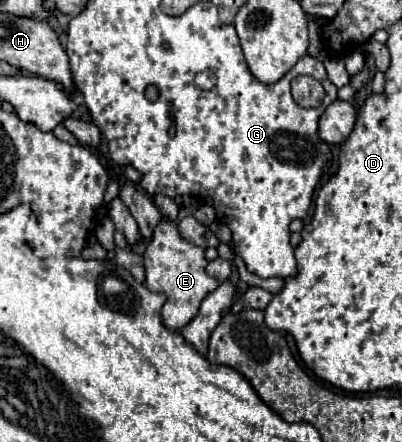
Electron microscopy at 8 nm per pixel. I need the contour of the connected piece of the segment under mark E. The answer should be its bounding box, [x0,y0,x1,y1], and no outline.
[144,220,218,330]

